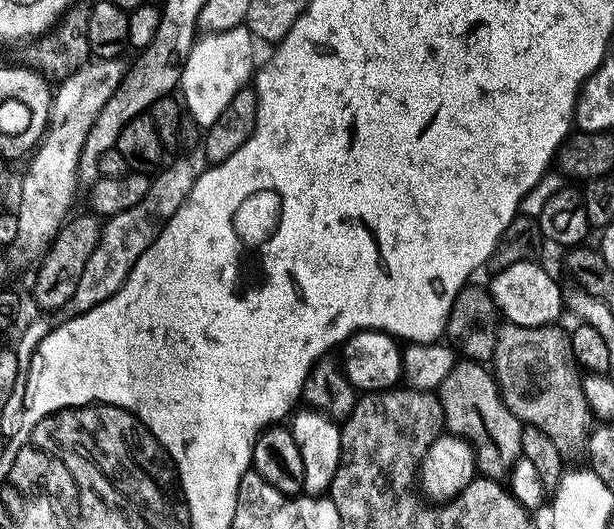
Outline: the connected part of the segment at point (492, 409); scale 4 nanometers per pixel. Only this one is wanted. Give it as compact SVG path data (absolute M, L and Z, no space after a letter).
M476 361L454 362L453 368L440 385L439 398L441 412L445 418L444 430L450 435L465 440L473 448L475 467L480 474L482 471L489 479L504 480L512 472L517 461L511 461L509 464L503 459L493 435L491 439L483 439L485 423L487 423L485 419L507 417L505 402L501 400L501 389L497 386L496 378L491 374L490 368Z

